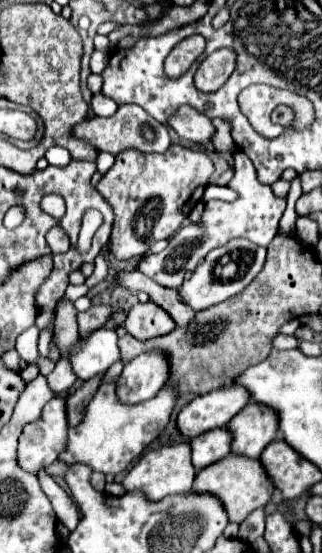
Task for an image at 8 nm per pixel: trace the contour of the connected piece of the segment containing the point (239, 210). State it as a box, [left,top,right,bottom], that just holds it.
[140,151,286,289]

